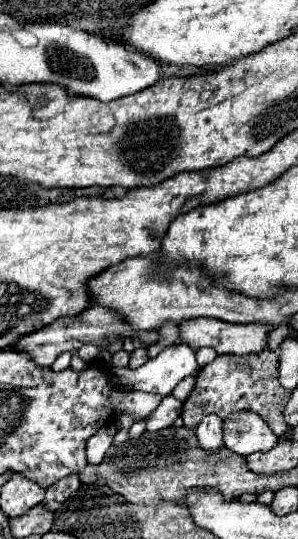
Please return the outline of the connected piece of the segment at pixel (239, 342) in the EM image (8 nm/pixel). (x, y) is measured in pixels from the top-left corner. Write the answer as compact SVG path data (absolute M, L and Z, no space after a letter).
M185 319L179 325L179 339L191 349L211 347L217 353L259 353L267 347L265 325L233 325L217 319Z

